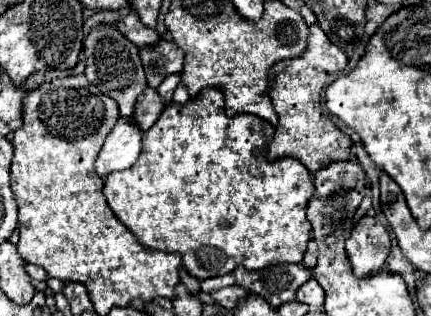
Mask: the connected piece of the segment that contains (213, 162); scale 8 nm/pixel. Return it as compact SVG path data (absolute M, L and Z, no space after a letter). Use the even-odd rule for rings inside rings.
M205 88L201 90L195 98L191 98L187 104L175 104L171 102L163 114L159 116L159 120L153 124L153 128L149 128L147 138L143 136L143 152L139 156L139 160L123 172L113 172L105 178L105 188L103 194L107 198L109 208L113 210L113 214L133 232L133 236L139 240L139 244L153 248L153 250L163 250L163 252L179 252L183 256L183 266L187 268L187 272L191 276L195 276L197 280L205 280L205 278L213 278L213 276L223 276L233 272L239 264L243 264L247 270L263 270L267 266L275 266L275 264L299 264L303 260L305 254L305 246L311 238L311 224L305 216L307 204L311 200L311 196L315 194L315 186L311 182L309 170L293 158L281 158L275 162L267 160L267 150L269 150L269 142L275 136L275 128L253 116L253 114L237 114L237 116L227 116L225 114L225 106L223 106L223 94L217 88ZM255 166L261 176L251 176L249 168Z

